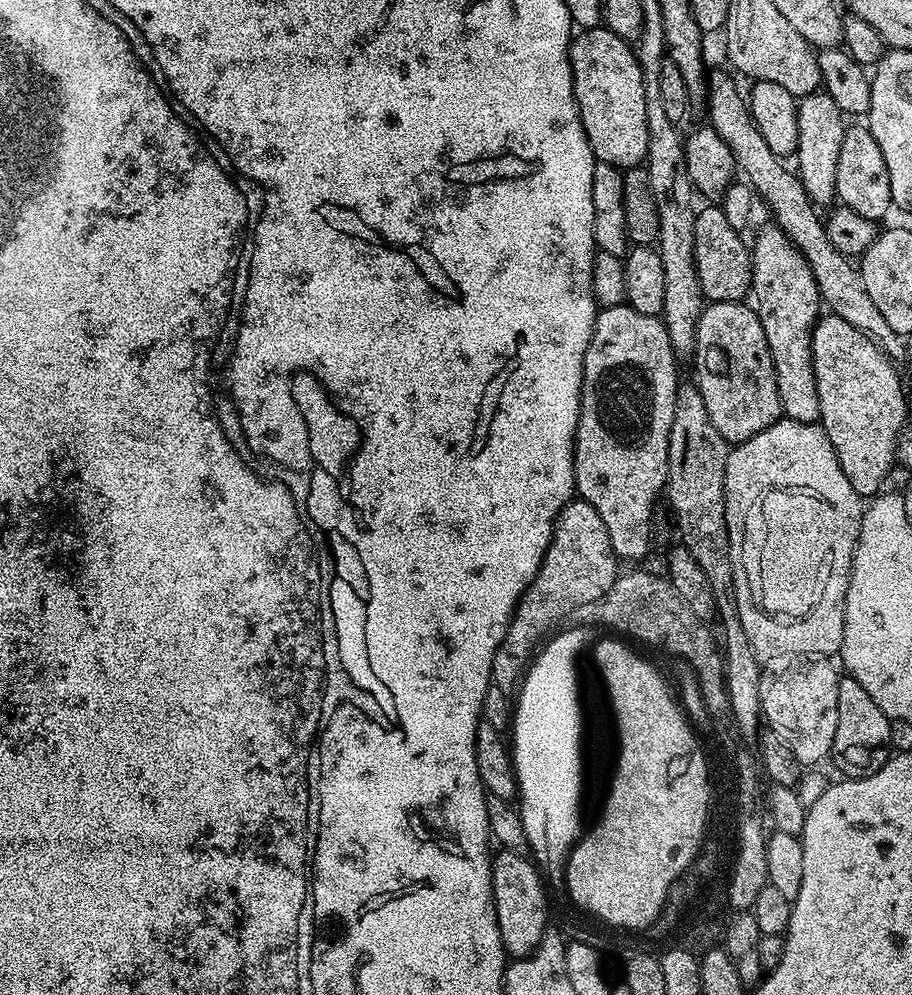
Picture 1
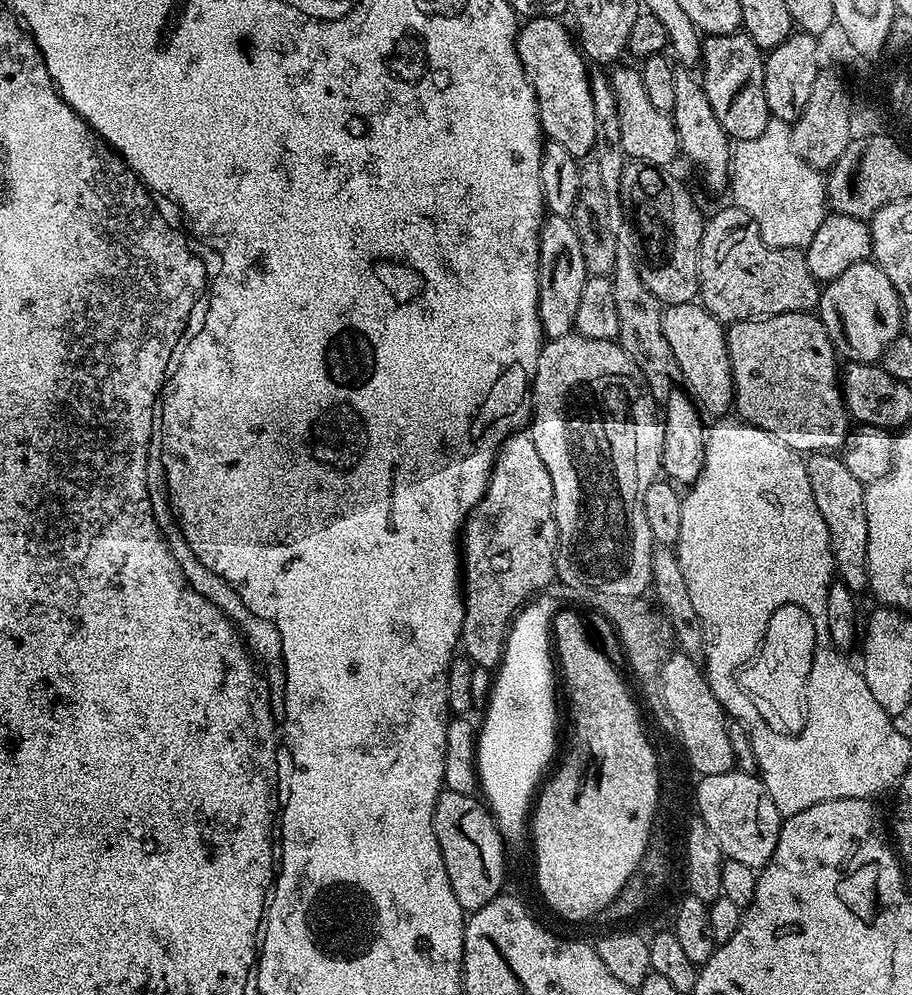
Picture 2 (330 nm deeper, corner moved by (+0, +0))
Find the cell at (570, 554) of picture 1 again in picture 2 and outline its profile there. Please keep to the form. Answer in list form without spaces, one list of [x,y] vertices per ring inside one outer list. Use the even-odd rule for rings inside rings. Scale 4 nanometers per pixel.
[[[521,430],[508,437],[500,447],[496,455],[496,464],[492,467],[492,477],[488,480],[488,488],[482,494],[475,508],[468,514],[468,519],[462,525],[462,591],[464,594],[464,621],[462,622],[462,634],[460,644],[463,655],[472,661],[475,667],[484,667],[492,670],[499,665],[504,658],[504,645],[508,643],[508,630],[516,615],[529,600],[537,594],[543,593],[548,585],[556,580],[556,546],[558,544],[558,530],[554,518],[554,486],[550,482],[550,470],[542,462],[538,454],[538,446],[534,446],[531,435]]]

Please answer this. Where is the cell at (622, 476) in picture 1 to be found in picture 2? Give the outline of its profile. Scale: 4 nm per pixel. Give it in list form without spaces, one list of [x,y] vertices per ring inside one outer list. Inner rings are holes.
[[[569,334],[562,338],[548,340],[538,354],[538,370],[532,379],[532,415],[530,435],[546,470],[550,470],[550,482],[554,486],[554,518],[558,530],[556,546],[556,580],[566,586],[587,588],[589,592],[601,592],[607,596],[635,596],[637,598],[649,591],[652,583],[652,549],[654,541],[650,526],[646,523],[646,510],[642,498],[646,490],[661,475],[664,426],[661,413],[651,399],[646,398],[645,381],[636,368],[635,362],[628,357],[626,350],[616,340],[595,340],[579,334]]]

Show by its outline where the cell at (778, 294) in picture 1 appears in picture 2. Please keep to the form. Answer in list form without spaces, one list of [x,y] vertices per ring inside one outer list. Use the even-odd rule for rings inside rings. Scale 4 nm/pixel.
[[[831,451],[813,452],[807,457],[808,477],[810,478],[810,490],[814,490],[814,502],[822,518],[826,521],[826,530],[830,534],[830,546],[832,547],[832,562],[834,572],[845,586],[854,594],[860,594],[868,588],[868,531],[866,530],[866,502],[864,490],[866,485],[858,482],[850,470],[846,470],[843,459]]]

